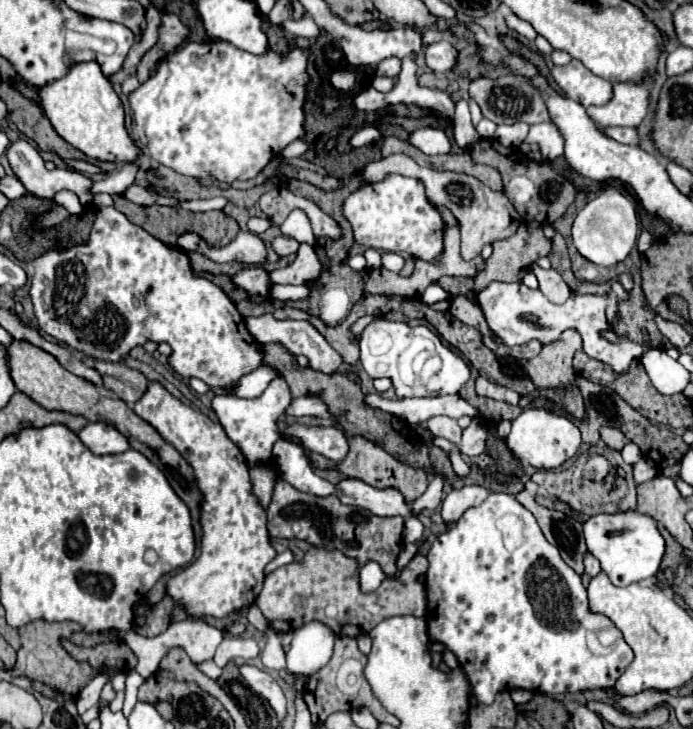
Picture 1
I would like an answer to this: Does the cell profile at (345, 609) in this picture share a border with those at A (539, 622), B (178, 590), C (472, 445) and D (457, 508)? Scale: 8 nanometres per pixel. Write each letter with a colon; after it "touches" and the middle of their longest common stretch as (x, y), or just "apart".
A: touches (427, 564)
B: touches (260, 590)
C: apart
D: apart

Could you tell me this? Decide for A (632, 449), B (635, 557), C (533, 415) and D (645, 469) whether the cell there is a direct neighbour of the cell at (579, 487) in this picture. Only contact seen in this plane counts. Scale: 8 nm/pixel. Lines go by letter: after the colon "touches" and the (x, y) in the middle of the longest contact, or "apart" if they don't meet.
A: touches (624, 461)
B: touches (612, 512)
C: touches (550, 469)
D: touches (632, 475)

